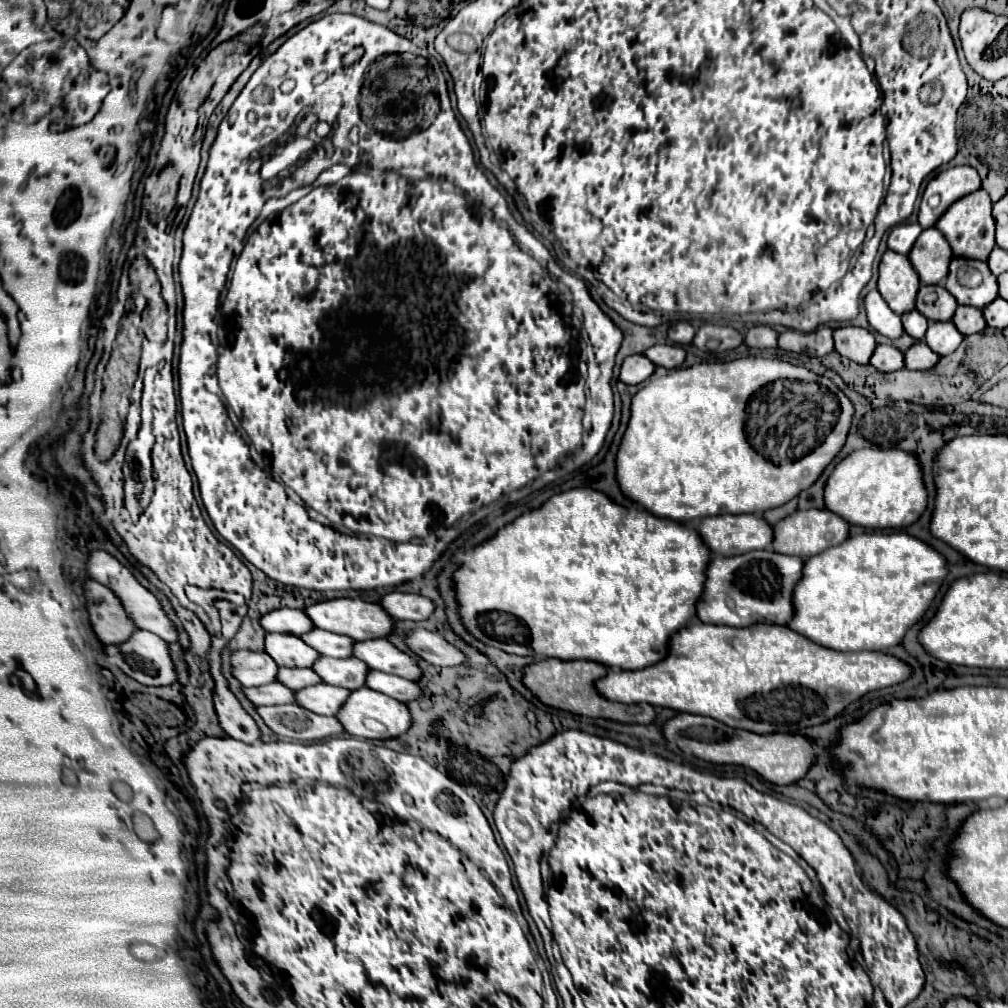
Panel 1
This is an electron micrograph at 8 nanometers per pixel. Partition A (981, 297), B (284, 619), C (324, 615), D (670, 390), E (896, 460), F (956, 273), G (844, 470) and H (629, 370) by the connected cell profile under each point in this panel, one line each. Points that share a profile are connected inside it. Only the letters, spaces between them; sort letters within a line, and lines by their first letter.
A F
B
C
D
E G
H

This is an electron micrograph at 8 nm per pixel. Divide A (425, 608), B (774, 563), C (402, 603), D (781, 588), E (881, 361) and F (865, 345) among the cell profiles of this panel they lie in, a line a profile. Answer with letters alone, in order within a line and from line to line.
A C
B D
E
F

